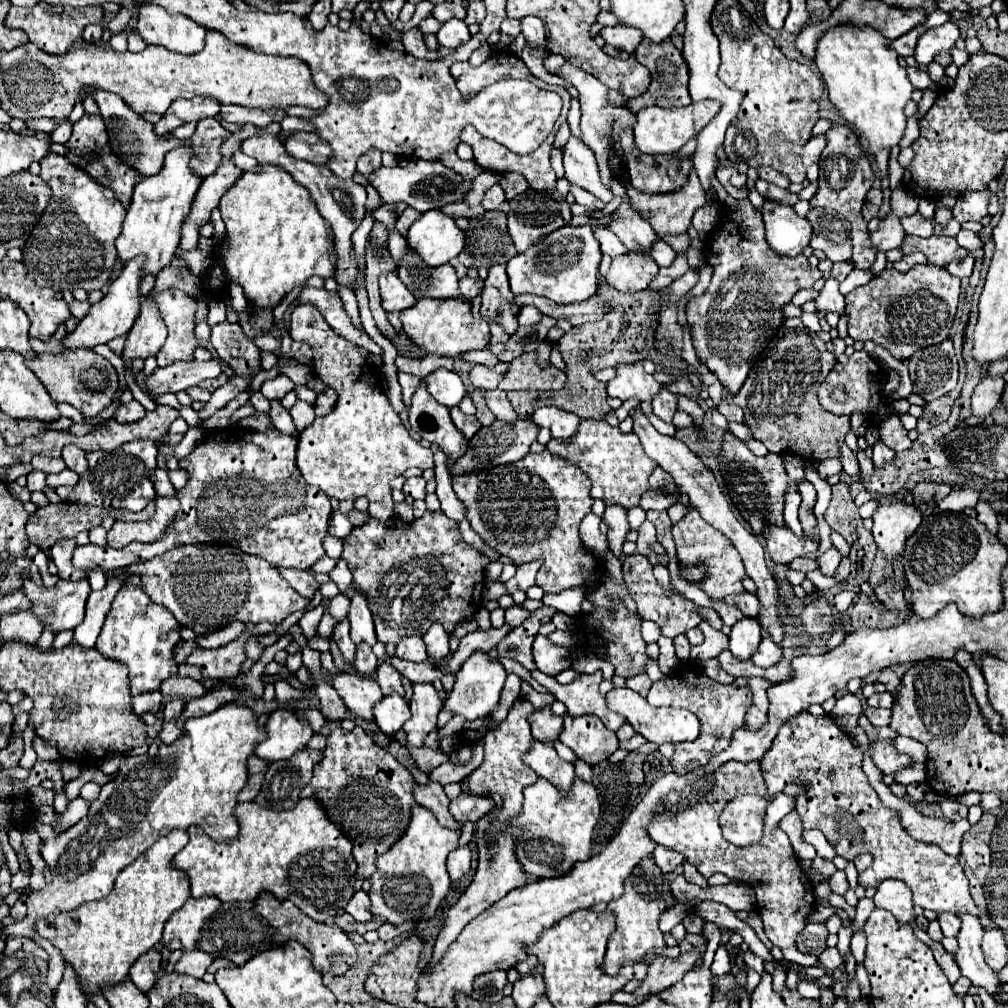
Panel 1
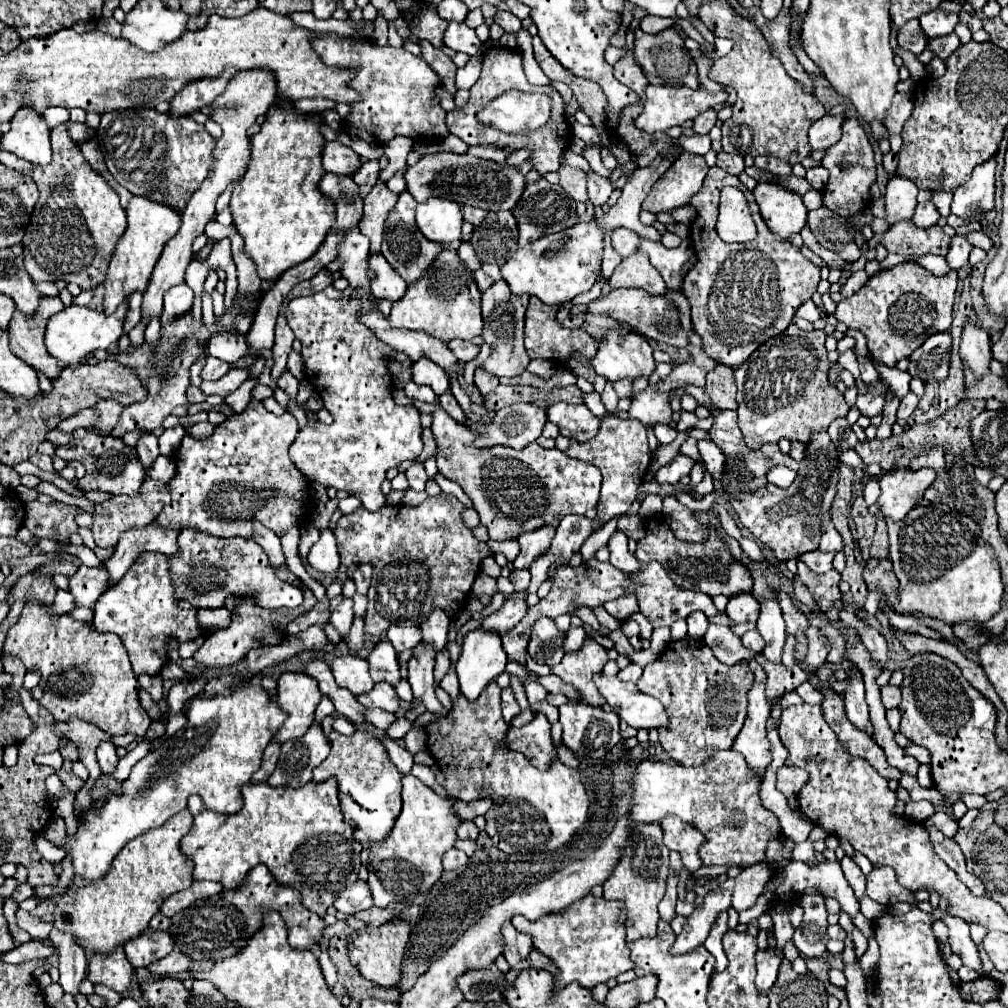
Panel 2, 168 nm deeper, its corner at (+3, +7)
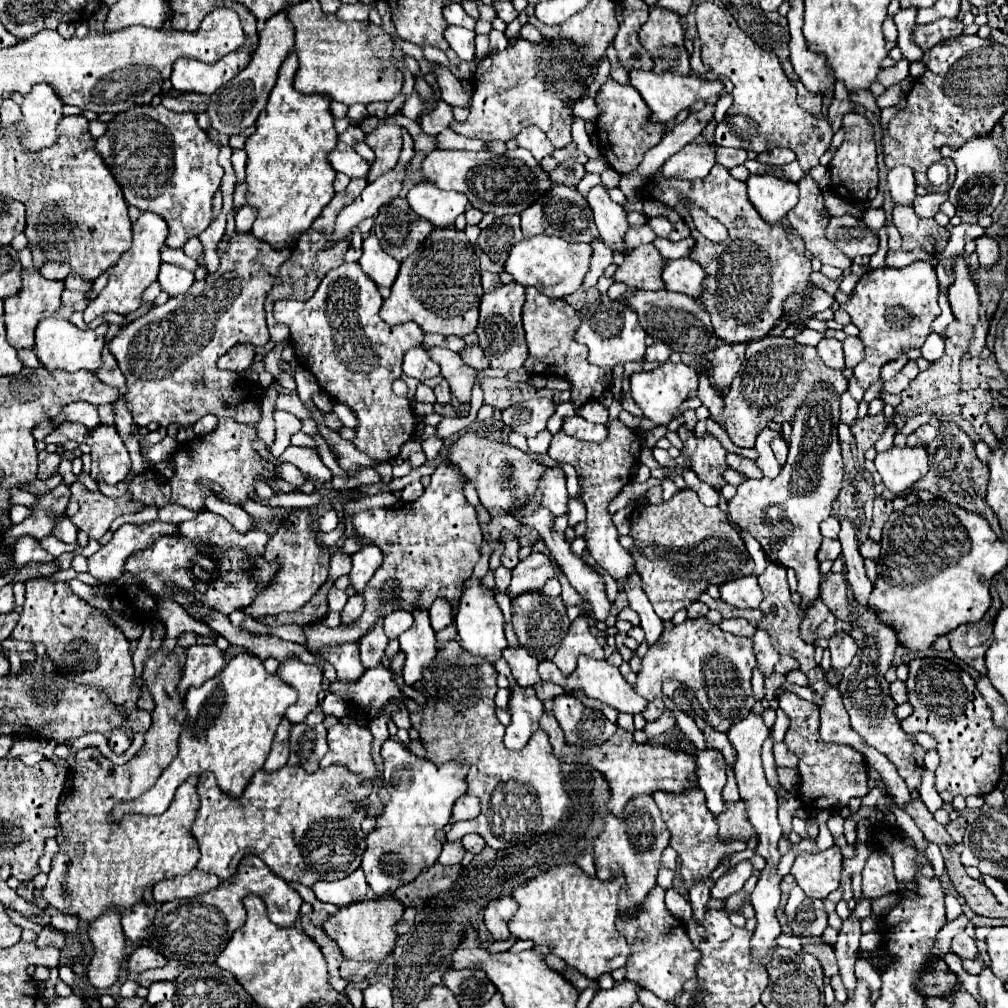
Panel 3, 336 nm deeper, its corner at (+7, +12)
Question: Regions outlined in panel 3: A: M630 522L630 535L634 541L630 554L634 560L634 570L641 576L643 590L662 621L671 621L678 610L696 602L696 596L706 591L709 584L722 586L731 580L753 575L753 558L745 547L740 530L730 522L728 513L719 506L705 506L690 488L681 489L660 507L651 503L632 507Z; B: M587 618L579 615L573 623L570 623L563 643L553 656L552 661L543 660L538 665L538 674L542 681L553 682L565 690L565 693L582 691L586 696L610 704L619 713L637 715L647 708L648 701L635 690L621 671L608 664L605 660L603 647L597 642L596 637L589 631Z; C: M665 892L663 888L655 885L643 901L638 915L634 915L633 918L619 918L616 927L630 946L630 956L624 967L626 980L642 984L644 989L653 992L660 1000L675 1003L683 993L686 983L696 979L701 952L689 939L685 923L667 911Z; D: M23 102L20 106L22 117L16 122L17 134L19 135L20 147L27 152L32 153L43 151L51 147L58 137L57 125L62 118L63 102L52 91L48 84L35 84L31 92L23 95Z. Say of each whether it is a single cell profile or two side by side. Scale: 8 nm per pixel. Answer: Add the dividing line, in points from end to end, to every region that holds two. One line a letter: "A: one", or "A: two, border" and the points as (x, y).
A: one
B: two, border (604, 660), (582, 654), (577, 659), (576, 667), (568, 675), (565, 675), (552, 661)
C: one
D: one

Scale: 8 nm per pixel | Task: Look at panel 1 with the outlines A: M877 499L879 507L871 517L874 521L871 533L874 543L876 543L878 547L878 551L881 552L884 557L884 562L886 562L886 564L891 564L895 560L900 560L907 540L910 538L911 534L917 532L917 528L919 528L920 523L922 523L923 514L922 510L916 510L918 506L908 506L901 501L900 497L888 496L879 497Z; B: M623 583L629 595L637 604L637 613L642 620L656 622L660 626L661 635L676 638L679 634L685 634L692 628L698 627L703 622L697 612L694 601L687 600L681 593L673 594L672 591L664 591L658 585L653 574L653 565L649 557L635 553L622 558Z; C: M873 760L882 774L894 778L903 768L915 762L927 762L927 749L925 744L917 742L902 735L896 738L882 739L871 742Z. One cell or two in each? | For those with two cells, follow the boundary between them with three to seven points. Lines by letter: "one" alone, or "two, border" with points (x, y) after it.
A: one
B: one
C: two, border (891, 740), (890, 743), (900, 753), (909, 755), (915, 761)

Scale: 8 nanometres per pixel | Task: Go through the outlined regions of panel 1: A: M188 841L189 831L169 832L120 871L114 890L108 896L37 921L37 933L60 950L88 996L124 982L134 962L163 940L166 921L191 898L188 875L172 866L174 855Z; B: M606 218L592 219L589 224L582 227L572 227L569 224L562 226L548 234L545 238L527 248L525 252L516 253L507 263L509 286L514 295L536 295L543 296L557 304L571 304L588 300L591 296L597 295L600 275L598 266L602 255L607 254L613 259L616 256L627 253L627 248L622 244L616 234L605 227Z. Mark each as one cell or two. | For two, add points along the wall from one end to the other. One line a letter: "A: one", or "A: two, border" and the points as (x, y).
A: one
B: two, border (604, 227), (595, 226), (592, 229), (593, 237), (598, 242), (603, 253)

